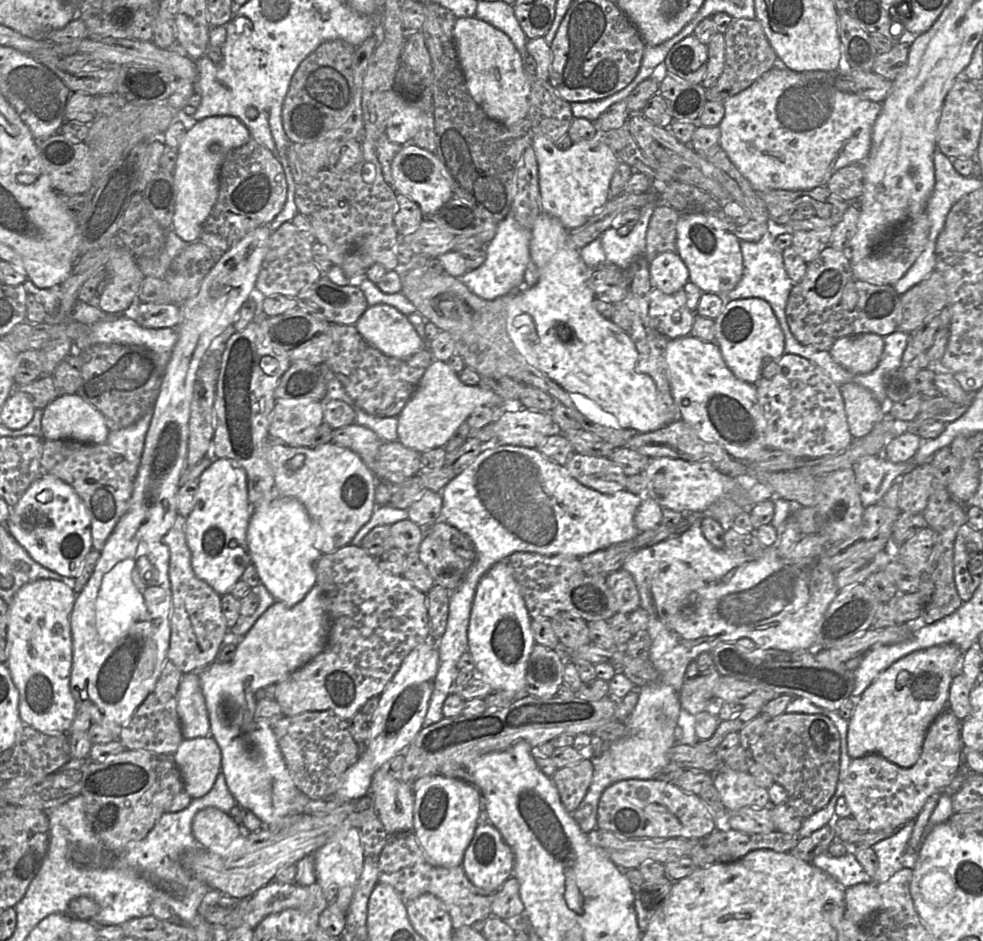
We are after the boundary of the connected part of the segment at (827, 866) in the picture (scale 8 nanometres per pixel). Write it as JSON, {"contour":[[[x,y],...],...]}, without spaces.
{"contour":[[[824,852],[816,856],[811,863],[833,877],[845,889],[872,881],[855,855],[849,852],[841,857],[832,857]]]}

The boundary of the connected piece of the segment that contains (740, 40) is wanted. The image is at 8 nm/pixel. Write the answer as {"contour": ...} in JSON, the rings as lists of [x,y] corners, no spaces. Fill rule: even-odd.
{"contour":[[[733,19],[725,35],[724,69],[716,84],[706,89],[707,101],[722,102],[750,87],[777,65],[779,59],[757,19]]]}

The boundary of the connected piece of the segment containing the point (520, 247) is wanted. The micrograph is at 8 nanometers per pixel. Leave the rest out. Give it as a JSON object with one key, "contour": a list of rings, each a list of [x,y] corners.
{"contour":[[[511,208],[507,216],[498,223],[494,239],[485,246],[485,262],[477,269],[468,270],[463,276],[456,278],[459,278],[472,293],[485,300],[515,293],[524,287],[524,273],[531,261],[530,239],[531,231],[519,224]]]}

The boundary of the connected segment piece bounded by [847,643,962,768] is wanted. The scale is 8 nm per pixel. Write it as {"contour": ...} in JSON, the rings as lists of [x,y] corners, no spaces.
{"contour":[[[953,643],[934,646],[912,652],[883,671],[863,692],[849,720],[850,758],[879,754],[899,767],[912,767],[920,757],[929,726],[948,708],[953,669],[961,655]]]}

